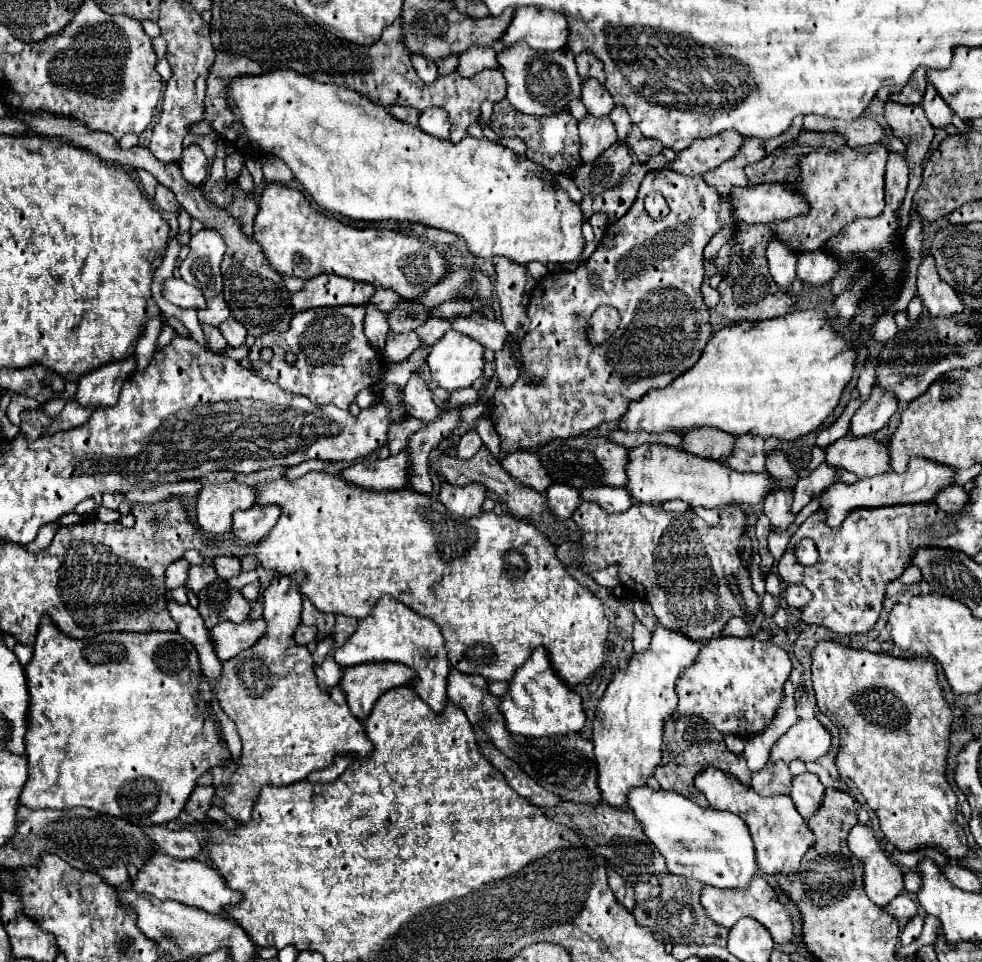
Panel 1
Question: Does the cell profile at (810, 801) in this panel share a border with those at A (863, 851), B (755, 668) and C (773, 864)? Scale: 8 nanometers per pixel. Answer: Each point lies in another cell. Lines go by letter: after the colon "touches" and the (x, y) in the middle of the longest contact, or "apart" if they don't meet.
A: apart
B: apart
C: touches (796, 808)

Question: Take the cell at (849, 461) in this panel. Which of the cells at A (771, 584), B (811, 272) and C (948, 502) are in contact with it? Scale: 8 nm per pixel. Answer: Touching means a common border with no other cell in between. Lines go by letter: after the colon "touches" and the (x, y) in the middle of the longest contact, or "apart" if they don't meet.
A: apart
B: apart
C: apart

